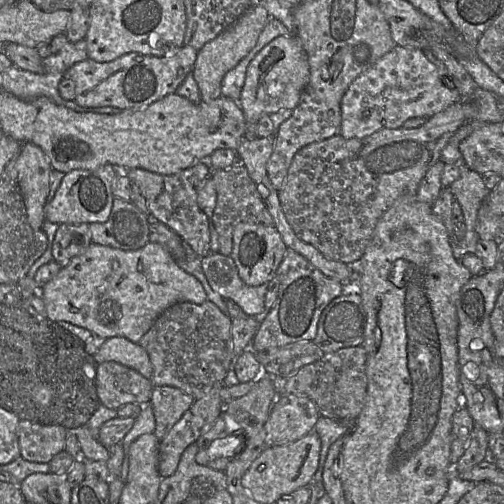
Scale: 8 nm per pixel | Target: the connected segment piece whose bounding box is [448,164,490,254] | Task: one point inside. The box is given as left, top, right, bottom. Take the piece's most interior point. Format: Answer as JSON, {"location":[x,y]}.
{"location":[469,191]}

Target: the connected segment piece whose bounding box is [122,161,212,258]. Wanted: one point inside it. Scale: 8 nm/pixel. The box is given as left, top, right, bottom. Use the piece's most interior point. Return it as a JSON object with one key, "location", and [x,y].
{"location":[172,199]}

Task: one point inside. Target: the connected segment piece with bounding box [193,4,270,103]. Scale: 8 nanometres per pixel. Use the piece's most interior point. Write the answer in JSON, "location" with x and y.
{"location":[218,56]}

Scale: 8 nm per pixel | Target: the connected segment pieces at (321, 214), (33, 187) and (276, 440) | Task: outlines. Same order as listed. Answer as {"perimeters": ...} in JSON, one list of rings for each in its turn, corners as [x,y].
{"perimeters":[[[[458,101],[447,109],[438,113],[417,128],[411,129],[381,129],[364,138],[346,139],[341,135],[335,135],[322,141],[308,144],[297,151],[289,166],[287,175],[282,187],[277,191],[279,201],[284,212],[285,218],[292,228],[296,236],[303,242],[312,245],[327,259],[339,261],[347,265],[357,265],[364,250],[373,234],[374,228],[382,215],[392,207],[392,205],[403,195],[416,195],[416,191],[420,185],[422,178],[426,172],[440,160],[440,155],[444,147],[447,145],[451,137],[463,125],[476,120],[476,107],[464,101]]],[[[24,143],[16,156],[17,184],[22,195],[29,225],[41,229],[44,205],[50,188],[51,166],[43,151],[33,143]]],[[[278,395],[264,425],[266,447],[294,442],[313,431],[320,414],[305,396]]]]}

